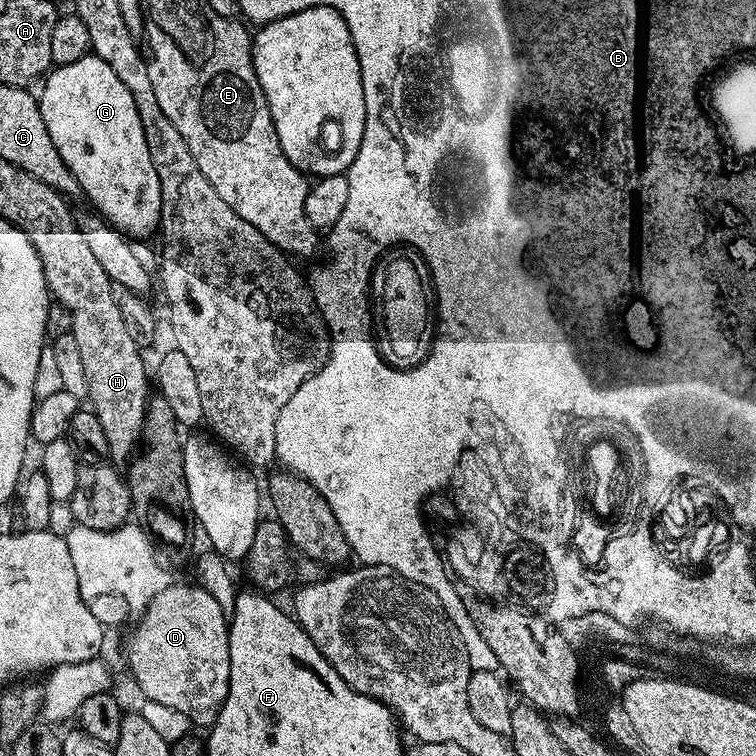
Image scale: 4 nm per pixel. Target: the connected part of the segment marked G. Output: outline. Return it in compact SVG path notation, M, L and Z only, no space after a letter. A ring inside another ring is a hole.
M95 54L78 58L77 64L61 64L47 73L40 101L42 122L50 130L62 162L74 174L81 193L93 209L103 216L113 228L128 238L148 236L157 231L160 223L160 183L158 174L152 169L150 154L144 151L144 131L142 118L136 117L138 106L134 106L134 97L126 91L126 85L118 74L110 70Z

